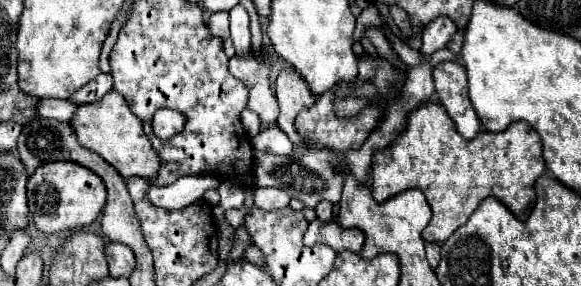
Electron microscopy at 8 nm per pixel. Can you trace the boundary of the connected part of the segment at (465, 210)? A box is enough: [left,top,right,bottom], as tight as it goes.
[372,104,545,244]

